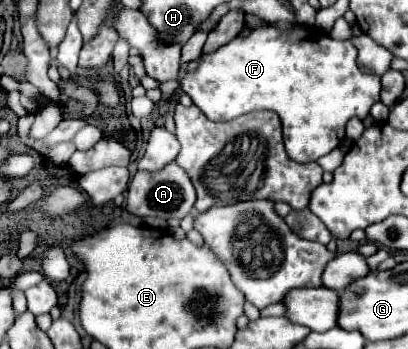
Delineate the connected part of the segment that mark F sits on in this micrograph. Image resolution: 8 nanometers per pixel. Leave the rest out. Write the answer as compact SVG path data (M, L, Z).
M297 25L293 27L293 31L277 31L275 27L263 29L265 31L255 29L247 39L237 37L227 45L219 47L215 53L205 55L199 69L195 73L187 73L181 79L181 89L211 121L229 121L255 109L275 111L283 125L287 155L299 163L317 161L343 141L345 123L351 117L365 119L369 115L371 105L379 101L381 79L377 75L359 71L355 63L357 49L351 41L335 41L327 37L327 33L321 33L317 27Z

